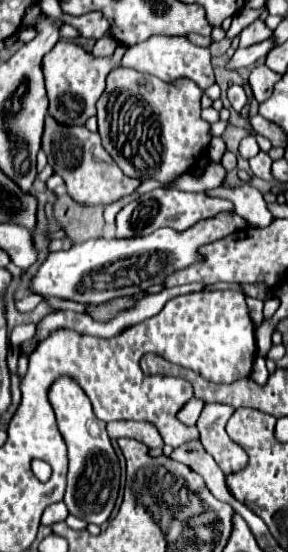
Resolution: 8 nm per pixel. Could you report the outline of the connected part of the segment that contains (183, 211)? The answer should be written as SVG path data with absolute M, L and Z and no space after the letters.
M152 190L130 204L126 204L116 216L116 238L134 238L134 236L150 236L158 228L174 228L176 232L184 232L192 228L196 222L214 218L220 212L234 212L234 204L222 198L210 198L204 192L182 192L182 190Z

